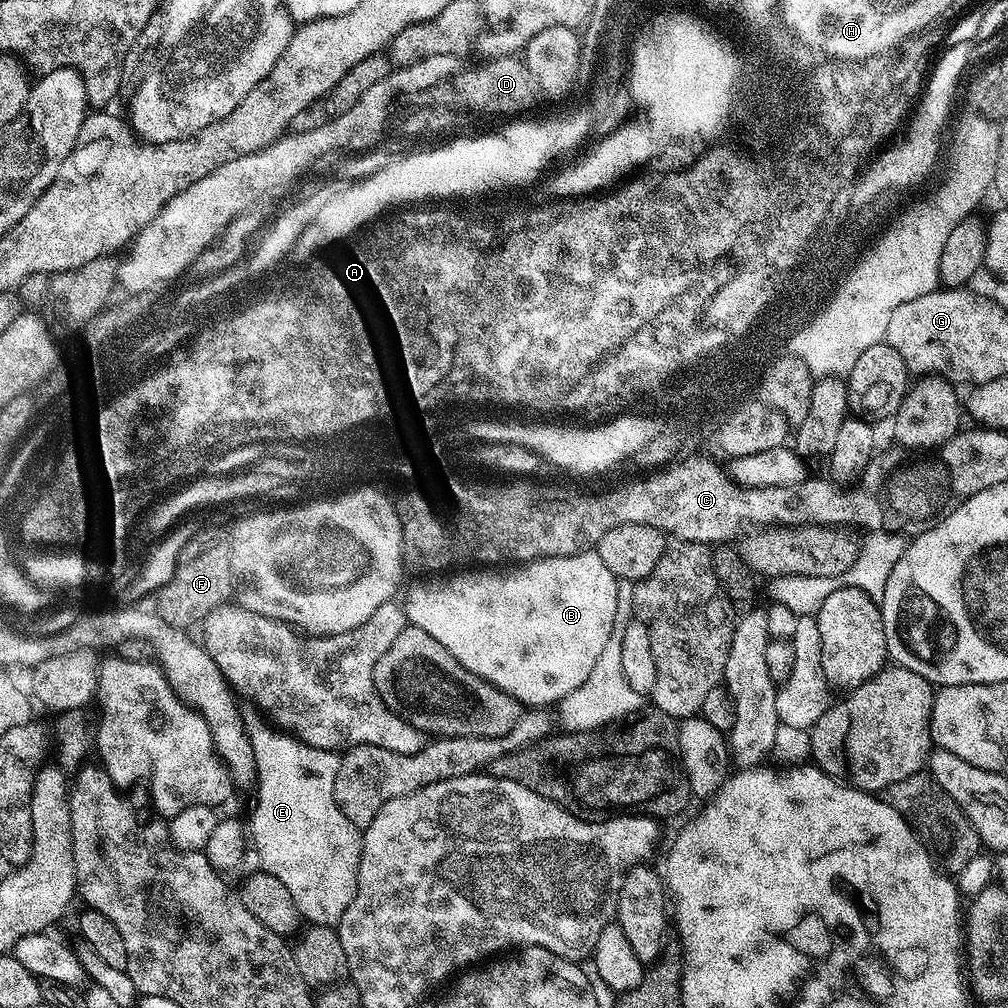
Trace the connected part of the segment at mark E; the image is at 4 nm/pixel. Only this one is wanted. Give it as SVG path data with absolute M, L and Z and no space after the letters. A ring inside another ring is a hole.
M256 708L244 712L244 728L248 731L256 759L256 809L252 812L252 824L250 820L250 840L254 852L260 855L259 867L278 878L290 890L294 906L298 906L301 917L309 925L339 925L342 914L346 914L350 902L354 902L362 839L361 829L346 818L334 794L340 773L340 756L327 748L305 743L295 735L292 737L284 732L275 732L260 717Z

